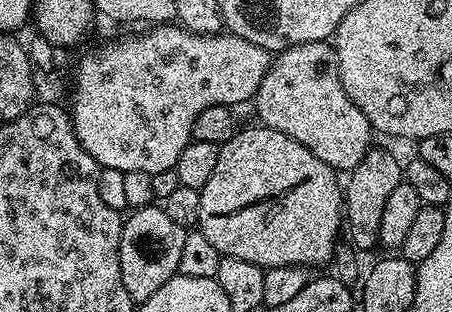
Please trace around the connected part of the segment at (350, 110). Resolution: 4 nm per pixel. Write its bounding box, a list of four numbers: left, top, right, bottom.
[255,41,375,172]

